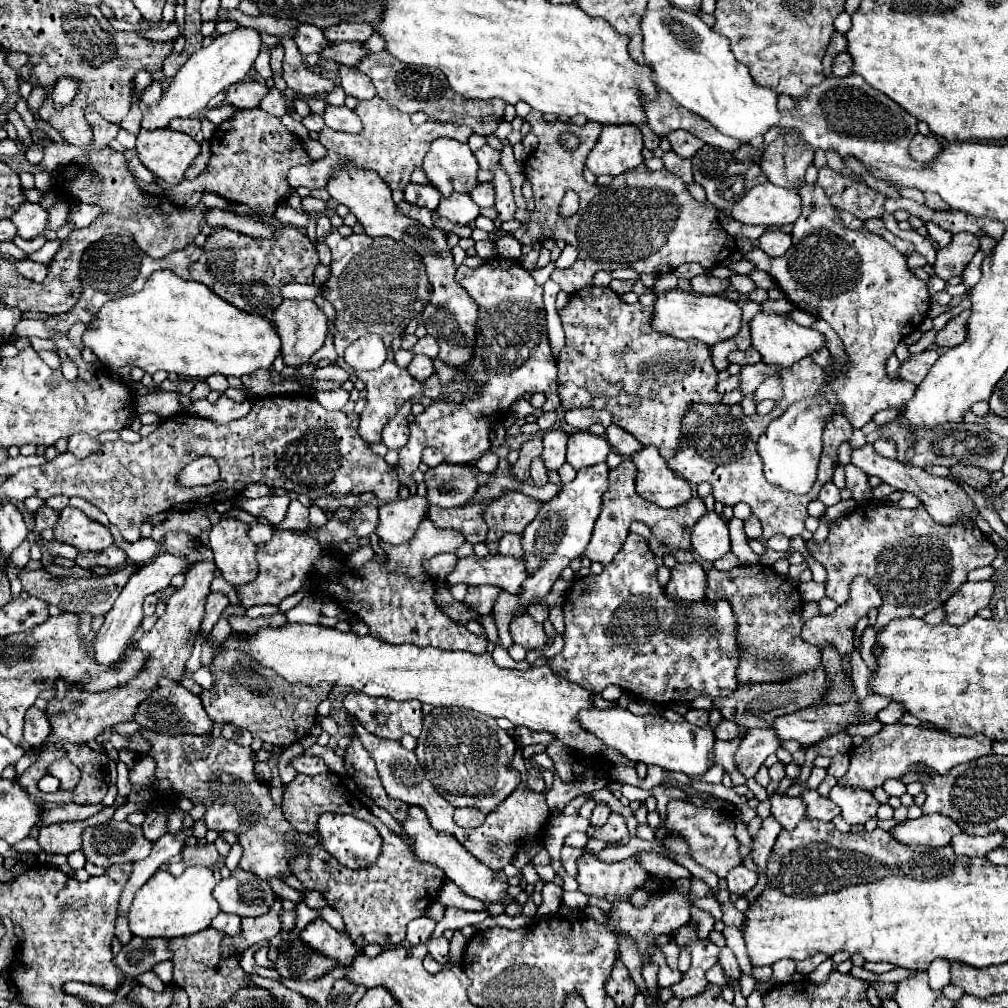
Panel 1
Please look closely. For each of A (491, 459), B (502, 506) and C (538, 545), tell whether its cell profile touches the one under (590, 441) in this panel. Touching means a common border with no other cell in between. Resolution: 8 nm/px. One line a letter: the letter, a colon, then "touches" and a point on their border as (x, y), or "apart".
A: apart
B: apart
C: touches (591, 466)

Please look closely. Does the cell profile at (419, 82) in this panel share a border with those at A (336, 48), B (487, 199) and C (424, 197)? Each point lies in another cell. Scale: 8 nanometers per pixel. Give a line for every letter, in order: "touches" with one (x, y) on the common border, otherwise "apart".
A: touches (364, 58)
B: apart
C: apart

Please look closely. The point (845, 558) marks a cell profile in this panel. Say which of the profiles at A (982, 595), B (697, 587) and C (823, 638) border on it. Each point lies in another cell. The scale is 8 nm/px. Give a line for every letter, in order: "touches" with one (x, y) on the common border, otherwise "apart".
A: touches (953, 593)
B: apart
C: touches (873, 586)

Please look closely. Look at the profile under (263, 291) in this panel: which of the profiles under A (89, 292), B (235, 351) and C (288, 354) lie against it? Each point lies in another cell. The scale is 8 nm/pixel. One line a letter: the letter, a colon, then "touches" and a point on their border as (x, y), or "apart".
A: touches (194, 262)
B: touches (226, 300)
C: touches (274, 308)

